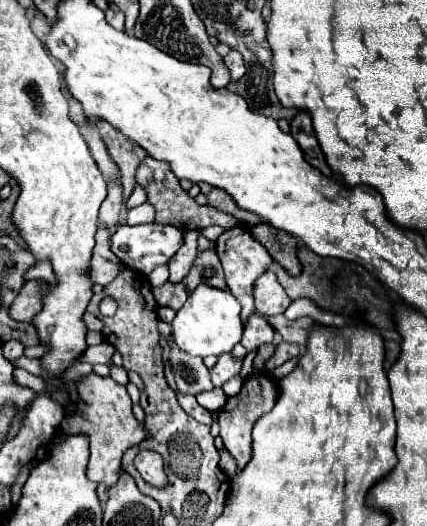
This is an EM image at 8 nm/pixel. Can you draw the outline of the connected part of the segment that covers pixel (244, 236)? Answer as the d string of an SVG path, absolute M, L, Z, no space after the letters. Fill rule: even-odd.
M240 226L232 228L232 230L226 230L218 240L216 240L216 252L220 256L220 262L224 266L224 272L226 272L226 284L228 284L228 290L234 294L234 298L240 302L242 306L242 320L246 320L250 314L254 314L254 298L252 298L252 286L254 286L254 280L274 262L270 258L270 254L266 252L266 248L256 242L252 238L252 234Z

